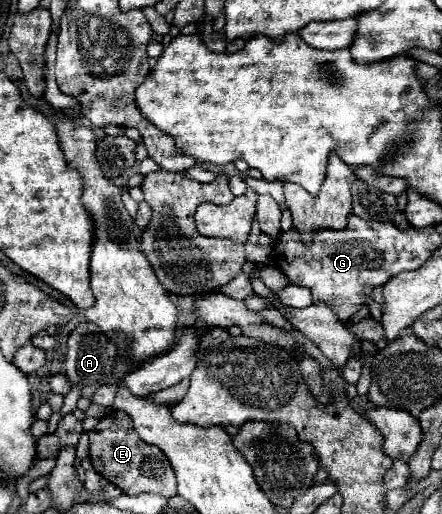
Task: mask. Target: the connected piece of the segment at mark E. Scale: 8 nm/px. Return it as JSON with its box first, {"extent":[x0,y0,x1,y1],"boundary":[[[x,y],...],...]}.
{"extent":[89,410,177,498],"boundary":[[[113,410],[103,416],[95,430],[89,432],[89,458],[93,468],[105,476],[111,484],[121,488],[125,494],[141,494],[141,492],[155,492],[165,498],[177,494],[175,474],[171,464],[167,462],[165,454],[151,444],[145,444],[133,430],[131,418],[121,410]]]}

